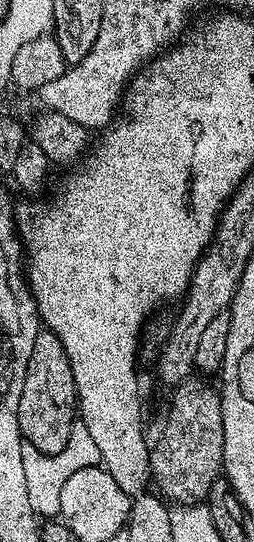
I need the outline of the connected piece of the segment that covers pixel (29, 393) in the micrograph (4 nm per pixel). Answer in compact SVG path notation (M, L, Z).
M40 330L33 342L33 354L29 354L29 366L25 370L25 386L19 403L19 432L27 442L55 440L54 447L61 449L69 442L72 424L77 420L77 397L73 370L61 346L57 334Z

